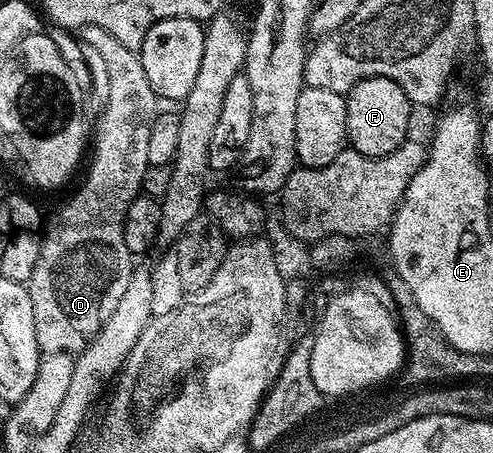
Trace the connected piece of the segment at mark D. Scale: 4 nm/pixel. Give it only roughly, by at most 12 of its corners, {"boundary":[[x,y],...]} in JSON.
{"boundary":[[99,25],[109,96],[89,176],[27,280],[44,354],[79,353],[135,270],[125,214],[159,114],[138,52]]}

